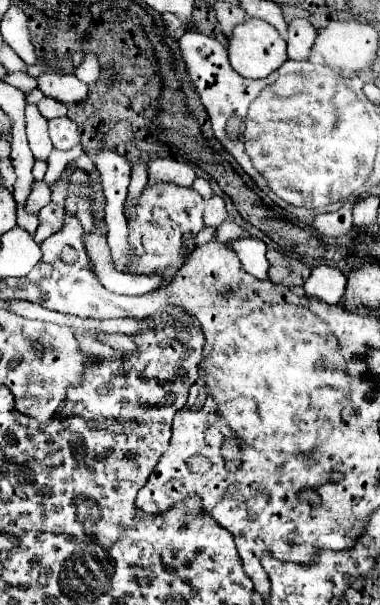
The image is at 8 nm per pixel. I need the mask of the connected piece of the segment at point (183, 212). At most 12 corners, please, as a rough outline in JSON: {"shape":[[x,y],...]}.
{"shape":[[145,185],[127,217],[131,275],[171,285],[205,227],[193,187]]}

